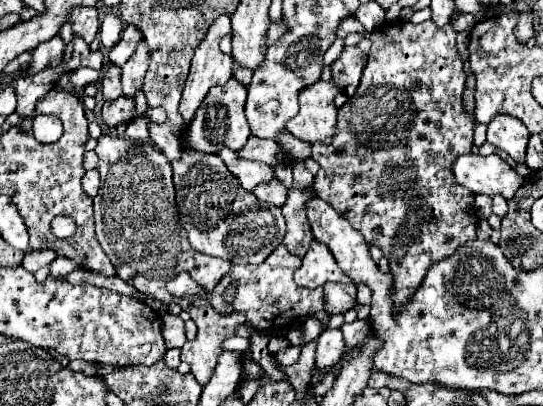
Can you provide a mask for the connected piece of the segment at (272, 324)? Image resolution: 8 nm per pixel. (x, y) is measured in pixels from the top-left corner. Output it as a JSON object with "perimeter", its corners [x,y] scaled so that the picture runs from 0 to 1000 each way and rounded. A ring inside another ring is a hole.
{"perimeter":[[[510,606],[503,626],[495,626],[495,635],[477,650],[477,655],[466,655],[466,650],[451,650],[451,655],[429,655],[425,670],[411,685],[411,695],[403,695],[400,714],[378,724],[378,714],[370,714],[352,685],[348,675],[330,675],[330,685],[319,685],[315,695],[308,695],[308,714],[322,729],[355,729],[355,724],[366,724],[366,729],[381,729],[389,754],[400,764],[400,768],[425,768],[425,764],[448,764],[455,773],[455,793],[477,813],[477,818],[488,818],[495,828],[510,823],[510,818],[521,818],[540,788],[547,783],[558,783],[565,778],[573,764],[576,764],[576,778],[591,793],[591,798],[602,798],[606,793],[606,778],[599,773],[599,739],[595,739],[595,709],[580,709],[580,714],[569,714],[569,709],[554,709],[540,695],[540,670],[543,660],[554,655],[554,640],[540,626],[532,626],[532,616],[525,616],[525,606]],[[414,700],[433,700],[436,704],[436,719],[433,719],[433,734],[425,744],[414,744],[411,739],[411,724],[418,714]]]}

